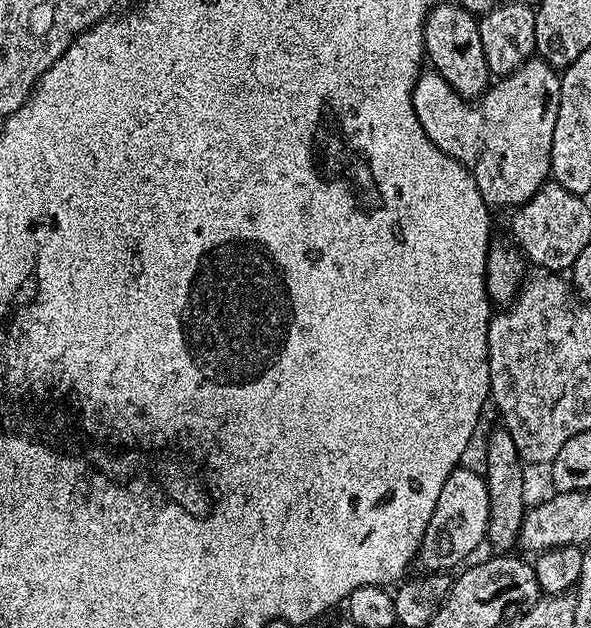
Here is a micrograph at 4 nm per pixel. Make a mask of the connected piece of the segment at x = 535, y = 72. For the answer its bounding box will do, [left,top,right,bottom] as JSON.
[412,59,560,207]

